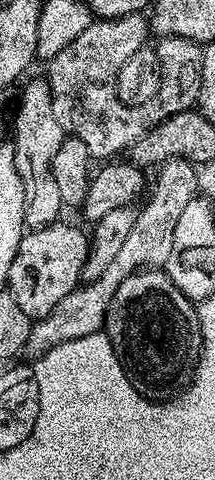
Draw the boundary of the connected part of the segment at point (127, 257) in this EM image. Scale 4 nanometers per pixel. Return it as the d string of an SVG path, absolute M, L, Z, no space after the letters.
M170 159L157 168L158 184L146 208L137 212L135 225L121 246L120 253L116 254L111 265L98 279L75 287L72 293L68 293L68 297L64 297L64 301L60 301L60 305L56 305L52 313L48 313L48 317L37 320L31 326L24 348L27 356L30 354L30 357L37 357L56 345L64 345L64 341L76 341L76 337L88 337L102 331L106 326L108 305L122 282L139 269L161 268L168 257L175 254L174 236L178 233L178 224L183 222L185 215L182 214L189 209L198 191L198 175L194 170L195 164L189 159Z

